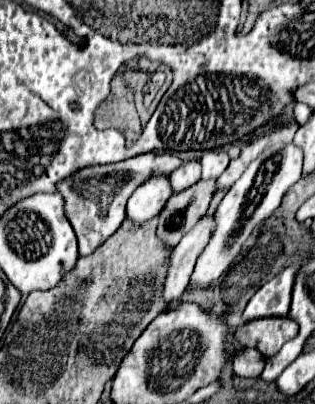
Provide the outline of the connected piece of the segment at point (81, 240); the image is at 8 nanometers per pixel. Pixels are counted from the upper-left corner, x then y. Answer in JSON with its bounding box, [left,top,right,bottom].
[57,153,183,255]

